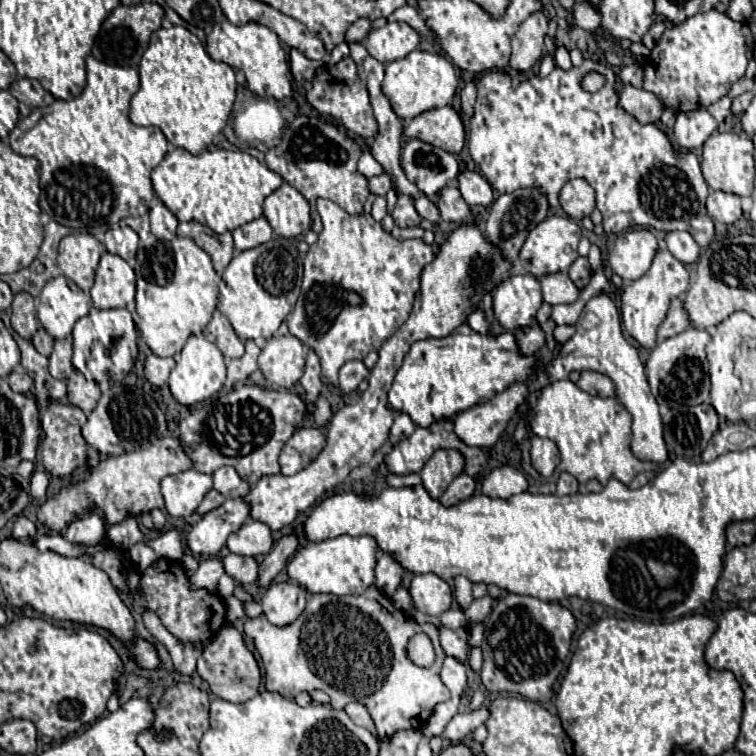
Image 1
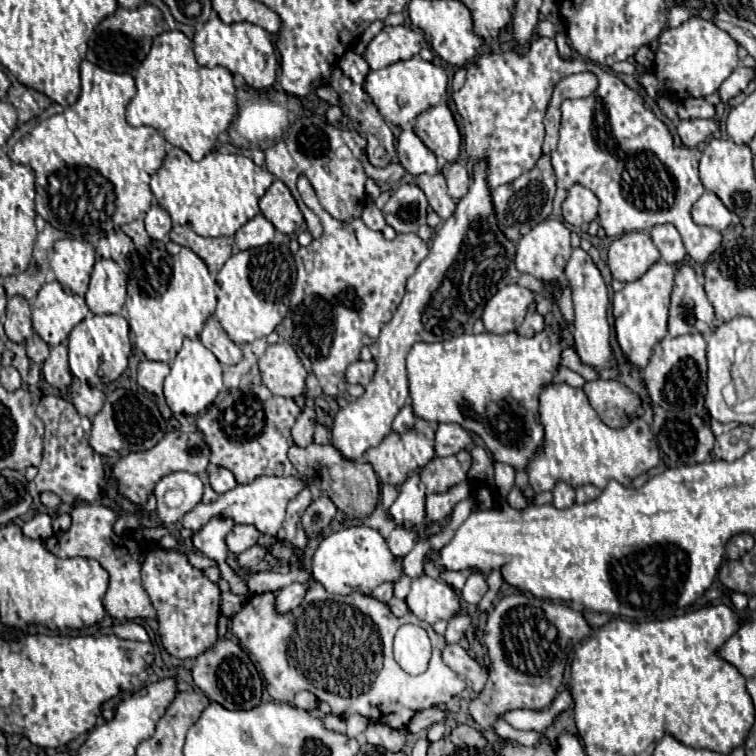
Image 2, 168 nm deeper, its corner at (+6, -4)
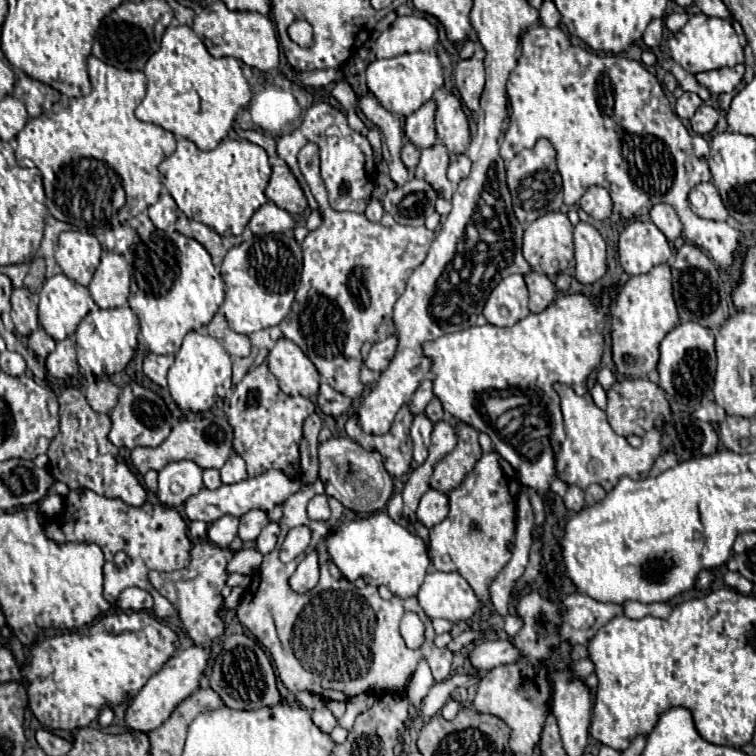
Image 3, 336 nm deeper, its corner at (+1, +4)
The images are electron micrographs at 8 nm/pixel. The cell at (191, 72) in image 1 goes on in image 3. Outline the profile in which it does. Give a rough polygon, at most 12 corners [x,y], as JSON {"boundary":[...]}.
{"boundary":[[168,26],[144,68],[136,118],[212,150],[250,88]]}

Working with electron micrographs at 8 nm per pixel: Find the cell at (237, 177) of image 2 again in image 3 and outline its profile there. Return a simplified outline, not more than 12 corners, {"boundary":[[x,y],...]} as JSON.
{"boundary":[[178,138],[158,170],[178,208],[220,236],[268,202],[264,148]]}

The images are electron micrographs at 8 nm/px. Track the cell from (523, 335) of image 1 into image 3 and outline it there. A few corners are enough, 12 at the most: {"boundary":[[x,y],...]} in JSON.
{"boundary":[[530,272],[530,312],[546,310],[554,302],[556,288],[544,274]]}

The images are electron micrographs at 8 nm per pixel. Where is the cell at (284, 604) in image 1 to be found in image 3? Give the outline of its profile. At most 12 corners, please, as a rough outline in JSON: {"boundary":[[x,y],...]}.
{"boundary":[[310,552],[290,578],[298,594],[318,584],[318,556]]}

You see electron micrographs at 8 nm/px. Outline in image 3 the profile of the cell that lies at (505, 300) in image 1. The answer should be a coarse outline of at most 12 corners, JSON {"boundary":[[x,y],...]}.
{"boundary":[[510,274],[492,290],[484,316],[514,326],[528,314],[524,276]]}

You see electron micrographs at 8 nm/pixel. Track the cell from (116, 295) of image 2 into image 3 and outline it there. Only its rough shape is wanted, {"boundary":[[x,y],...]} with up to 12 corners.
{"boundary":[[104,252],[88,290],[100,308],[126,306],[132,272]]}

